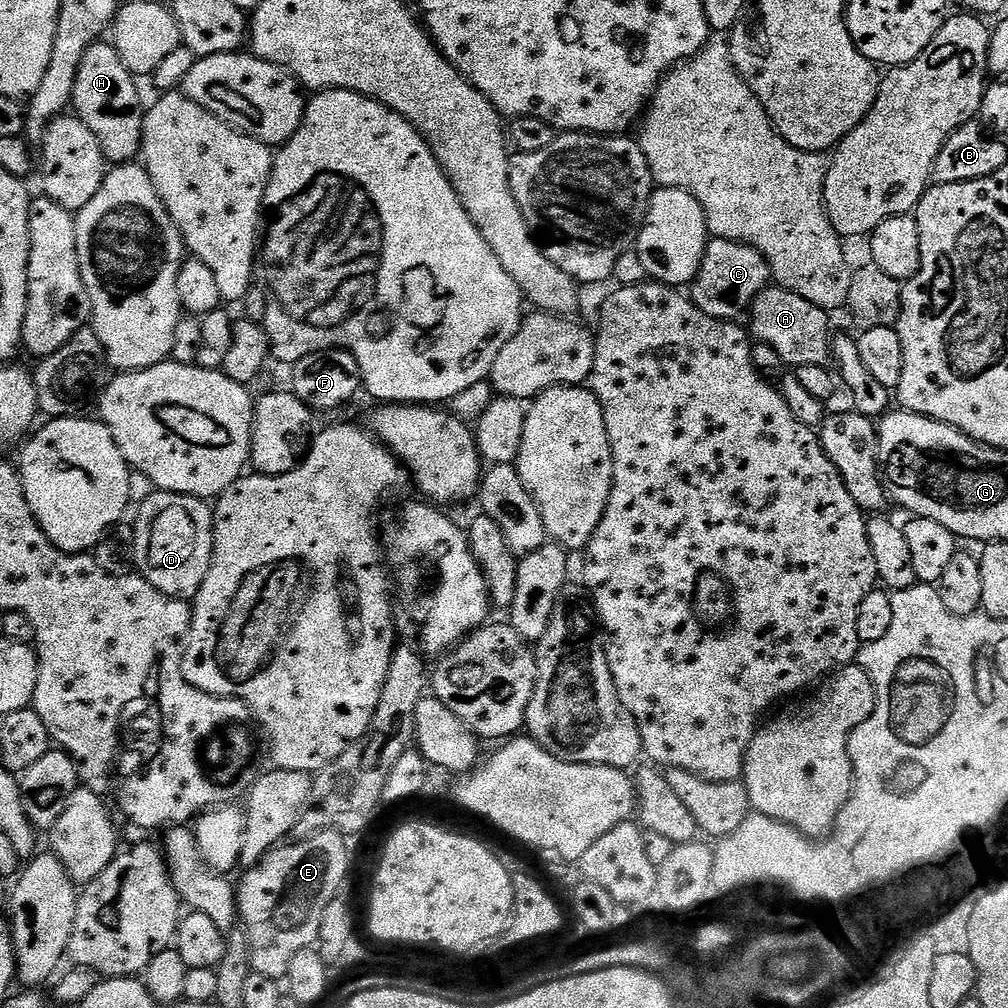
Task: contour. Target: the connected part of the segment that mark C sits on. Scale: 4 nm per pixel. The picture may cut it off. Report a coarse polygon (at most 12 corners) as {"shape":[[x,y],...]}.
{"shape":[[709,239],[690,285],[698,310],[735,321],[769,287],[766,258]]}

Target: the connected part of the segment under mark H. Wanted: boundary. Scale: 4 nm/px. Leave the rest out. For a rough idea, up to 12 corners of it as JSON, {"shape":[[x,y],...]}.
{"shape":[[91,44],[71,107],[109,165],[140,156],[145,105],[115,47]]}

